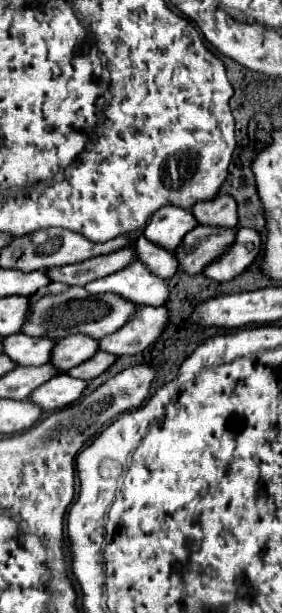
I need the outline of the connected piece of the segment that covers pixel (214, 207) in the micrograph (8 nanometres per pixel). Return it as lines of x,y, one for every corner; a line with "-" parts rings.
216,196
212,200
204,200
192,208
198,224
208,226
236,226
238,212
232,196

